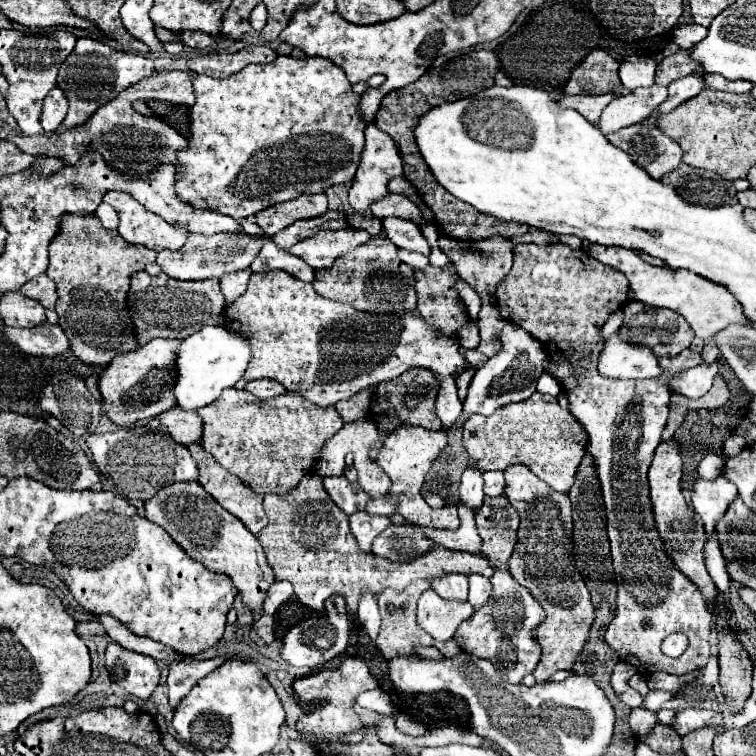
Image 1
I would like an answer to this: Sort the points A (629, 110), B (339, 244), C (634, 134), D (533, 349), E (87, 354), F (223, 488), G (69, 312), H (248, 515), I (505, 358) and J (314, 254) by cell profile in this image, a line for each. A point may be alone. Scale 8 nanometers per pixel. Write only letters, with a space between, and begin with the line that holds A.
A
B J
C
D I
E G
F H

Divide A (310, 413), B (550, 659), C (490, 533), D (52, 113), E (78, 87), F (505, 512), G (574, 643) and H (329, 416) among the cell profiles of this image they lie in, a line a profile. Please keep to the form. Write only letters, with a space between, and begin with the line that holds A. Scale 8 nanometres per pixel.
A H
B G
C F
D
E

